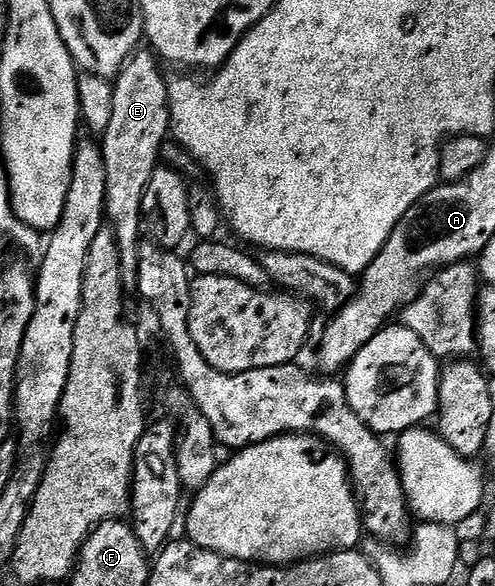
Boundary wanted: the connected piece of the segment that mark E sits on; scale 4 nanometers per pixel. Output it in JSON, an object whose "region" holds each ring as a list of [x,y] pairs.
{"region":[[[135,51],[113,81],[112,122],[108,122],[108,130],[101,133],[100,136],[102,153],[104,154],[104,174],[108,174],[106,220],[109,227],[114,229],[116,242],[120,246],[122,287],[130,294],[137,293],[138,290],[138,246],[144,240],[144,225],[142,222],[144,190],[148,186],[148,182],[152,182],[154,171],[160,167],[162,145],[167,143],[168,137],[171,135],[168,76],[162,73],[163,65],[153,51],[142,51]]]}

